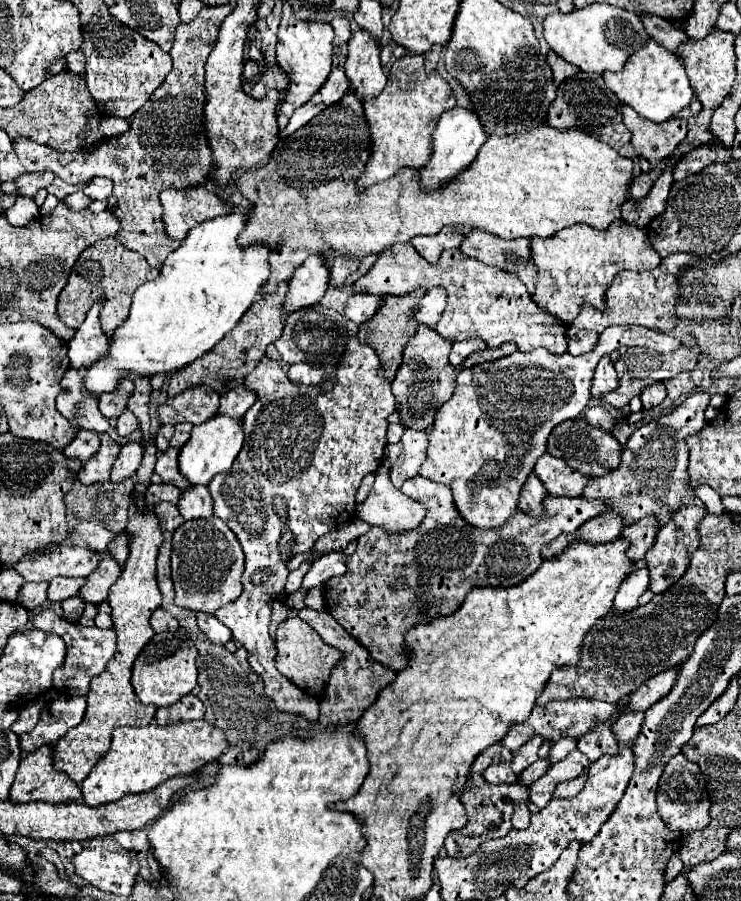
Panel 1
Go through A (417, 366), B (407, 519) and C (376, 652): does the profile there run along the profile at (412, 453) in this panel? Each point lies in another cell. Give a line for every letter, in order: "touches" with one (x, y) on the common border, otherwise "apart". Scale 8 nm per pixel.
A: touches (416, 429)
B: touches (391, 479)
C: touches (408, 479)

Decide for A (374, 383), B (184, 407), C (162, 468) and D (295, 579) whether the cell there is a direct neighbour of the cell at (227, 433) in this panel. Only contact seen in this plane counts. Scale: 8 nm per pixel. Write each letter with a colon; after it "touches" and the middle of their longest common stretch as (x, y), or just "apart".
A: touches (236, 457)
B: touches (205, 420)
C: touches (179, 470)
D: apart

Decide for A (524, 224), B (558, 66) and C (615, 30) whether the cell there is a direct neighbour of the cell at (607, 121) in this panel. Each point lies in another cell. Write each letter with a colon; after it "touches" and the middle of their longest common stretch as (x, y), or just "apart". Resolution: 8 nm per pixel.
A: touches (585, 133)
B: touches (568, 78)
C: touches (591, 72)

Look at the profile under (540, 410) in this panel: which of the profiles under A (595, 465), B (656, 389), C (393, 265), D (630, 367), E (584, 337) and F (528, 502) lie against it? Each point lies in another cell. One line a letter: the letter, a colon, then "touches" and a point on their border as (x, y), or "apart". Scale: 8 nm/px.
A: touches (556, 426)
B: apart
C: touches (541, 347)
D: touches (653, 350)
E: touches (586, 351)
F: touches (520, 489)

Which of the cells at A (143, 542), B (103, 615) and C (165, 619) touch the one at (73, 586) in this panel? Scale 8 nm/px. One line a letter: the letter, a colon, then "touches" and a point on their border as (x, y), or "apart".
A: apart
B: apart
C: apart

